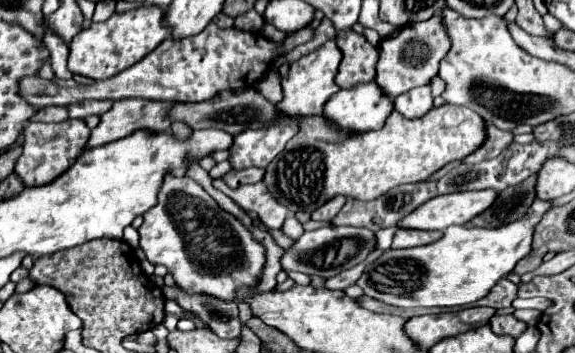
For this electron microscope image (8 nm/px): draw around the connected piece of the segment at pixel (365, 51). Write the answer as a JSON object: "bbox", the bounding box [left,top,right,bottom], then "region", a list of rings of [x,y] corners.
{"bbox":[335,31,377,89],"region":[[[337,31],[337,45],[343,53],[343,61],[339,65],[339,73],[335,83],[341,89],[349,89],[351,85],[373,81],[375,65],[377,65],[377,49],[367,43],[367,39],[355,31]]]}

